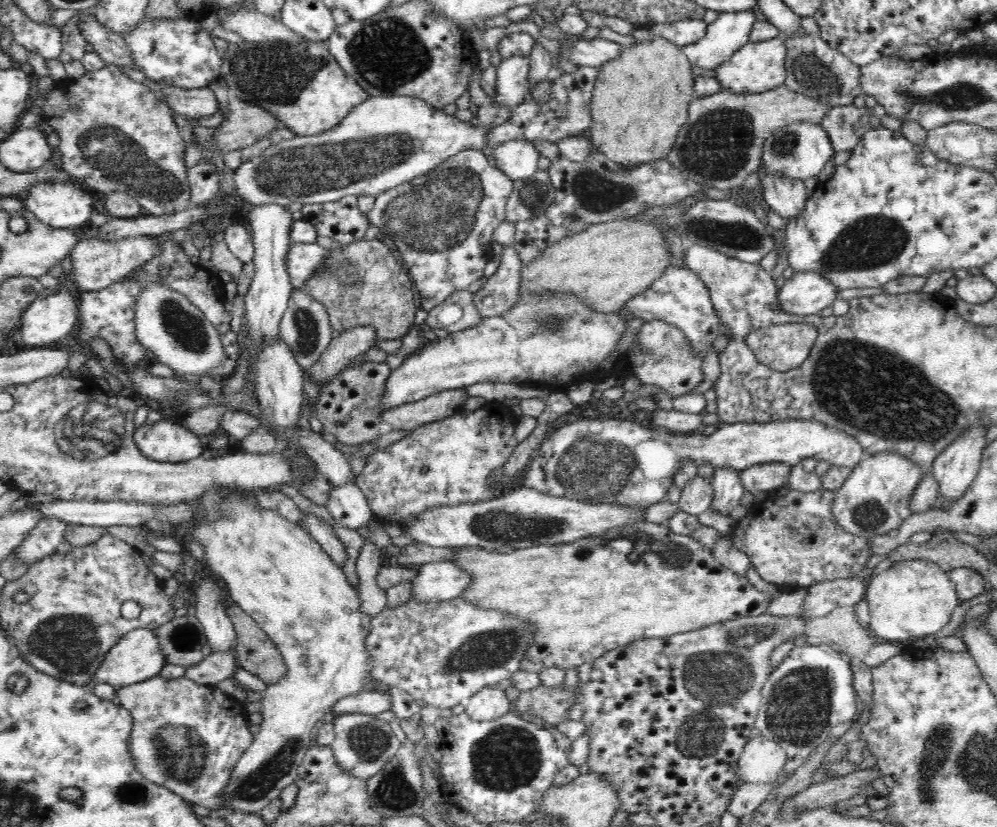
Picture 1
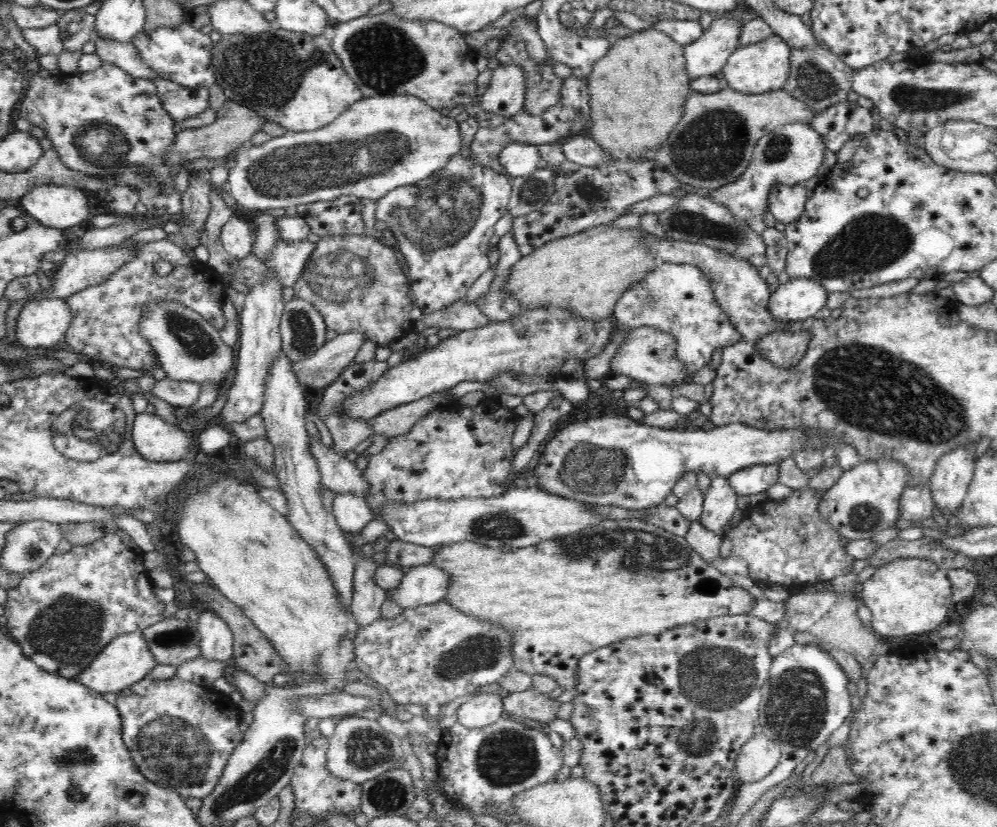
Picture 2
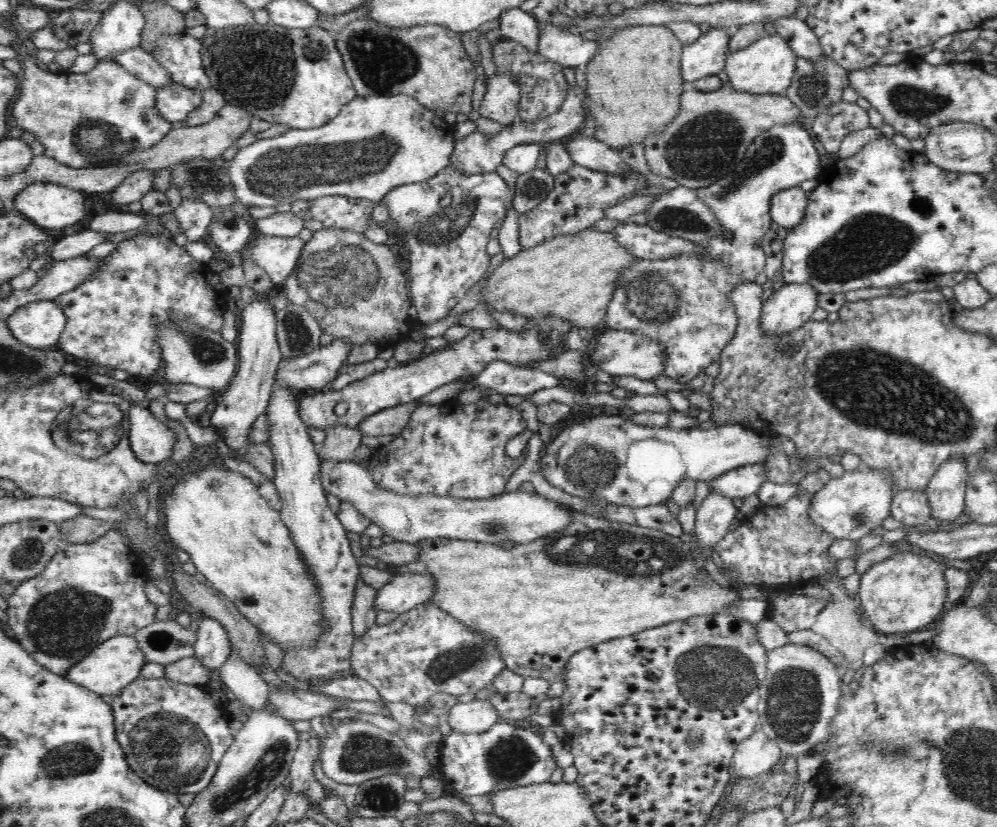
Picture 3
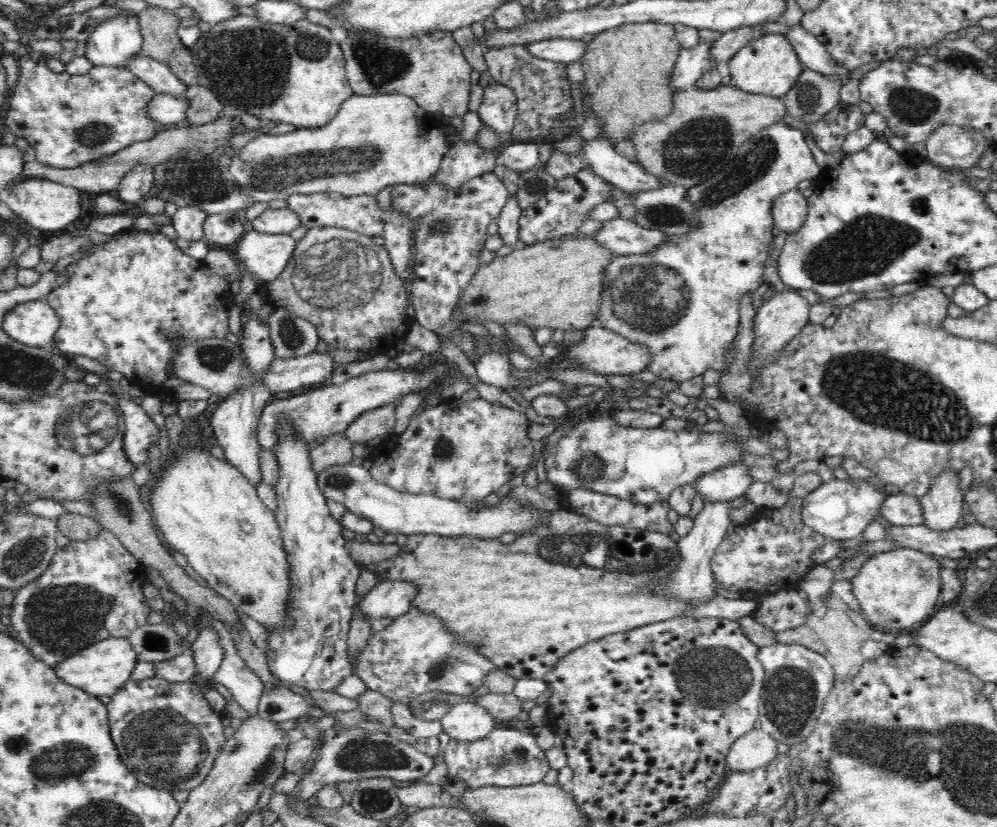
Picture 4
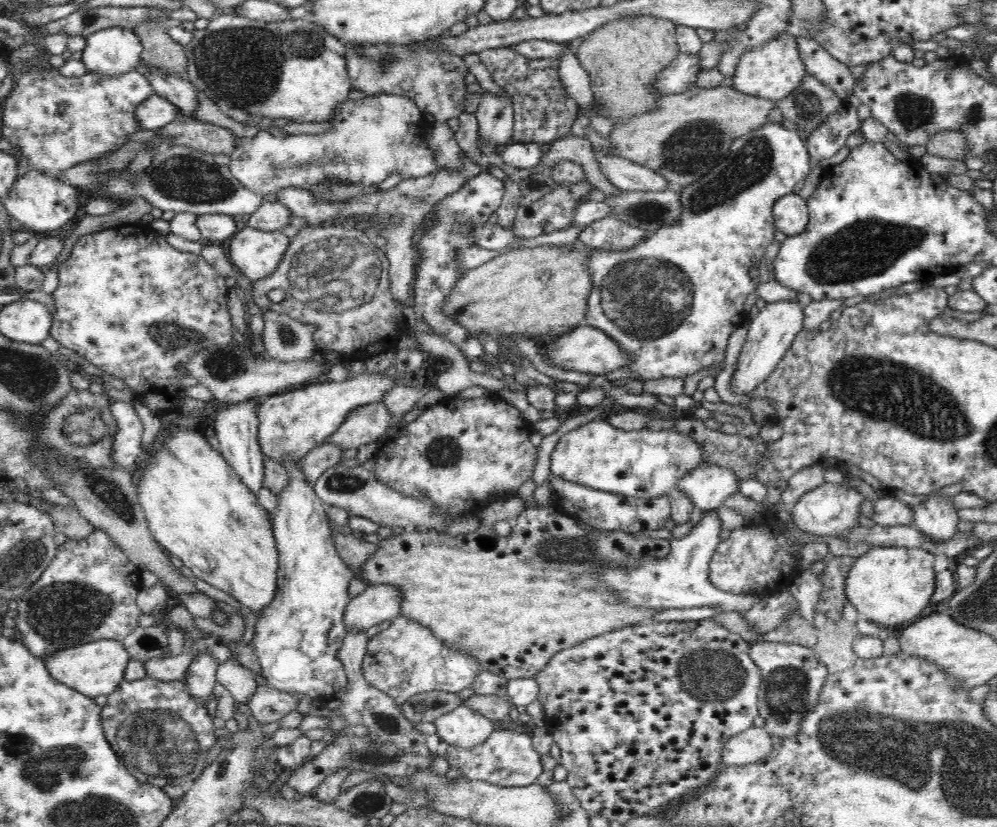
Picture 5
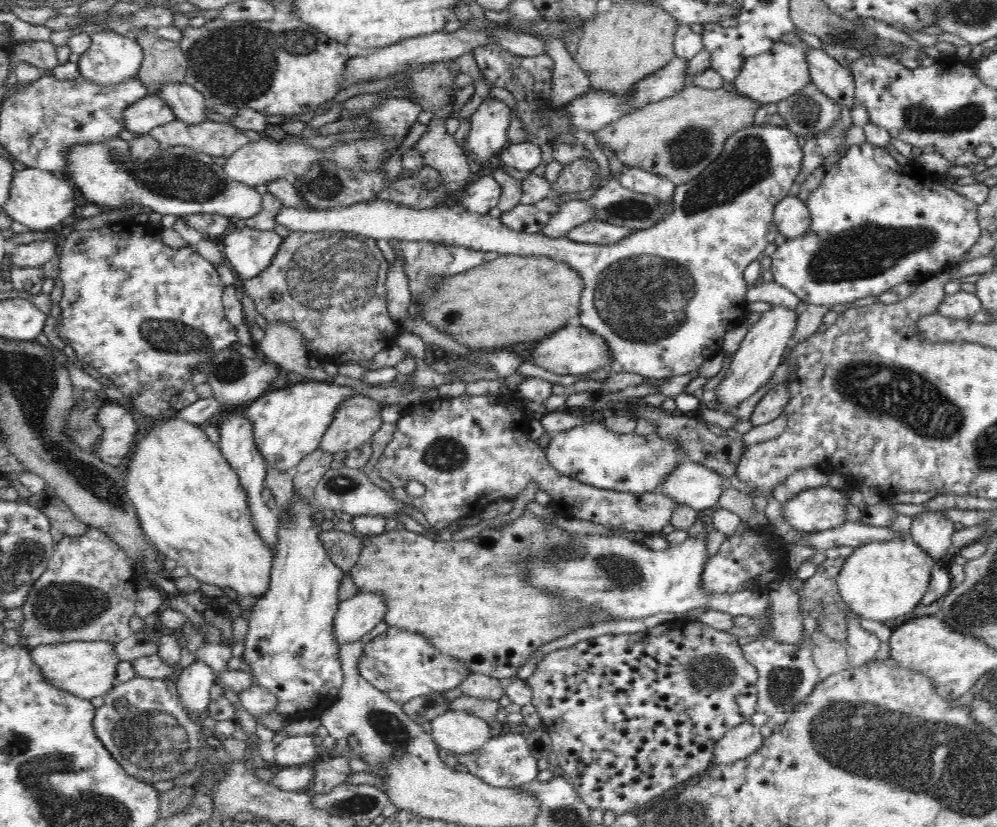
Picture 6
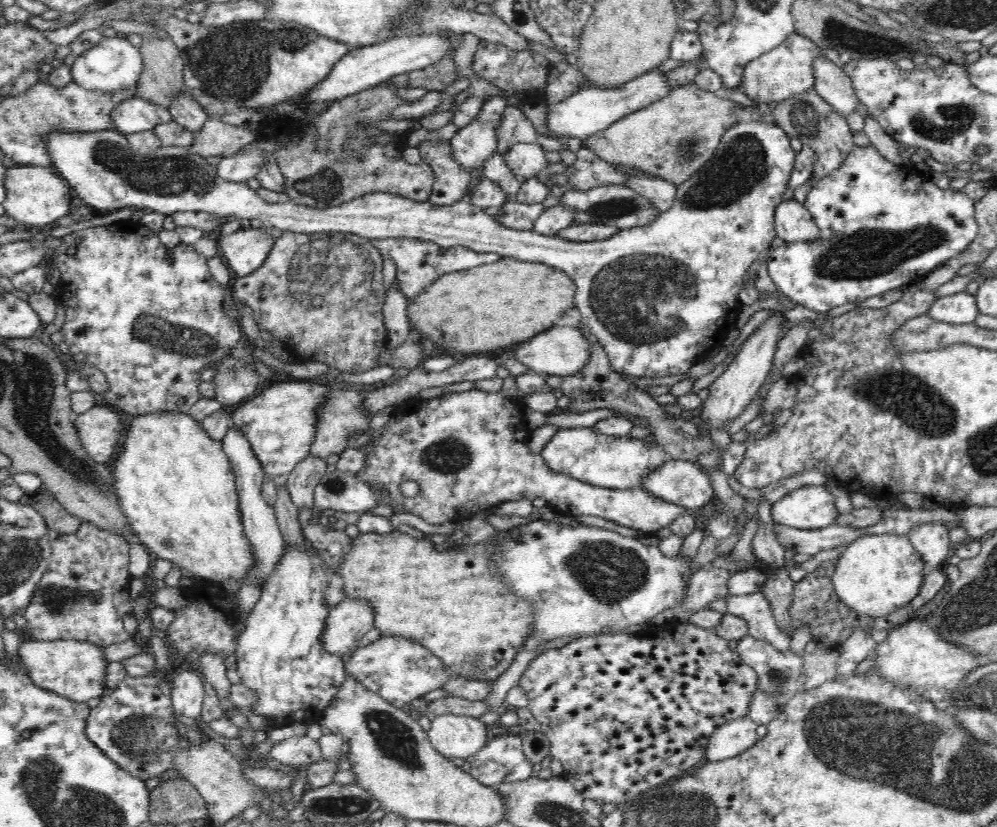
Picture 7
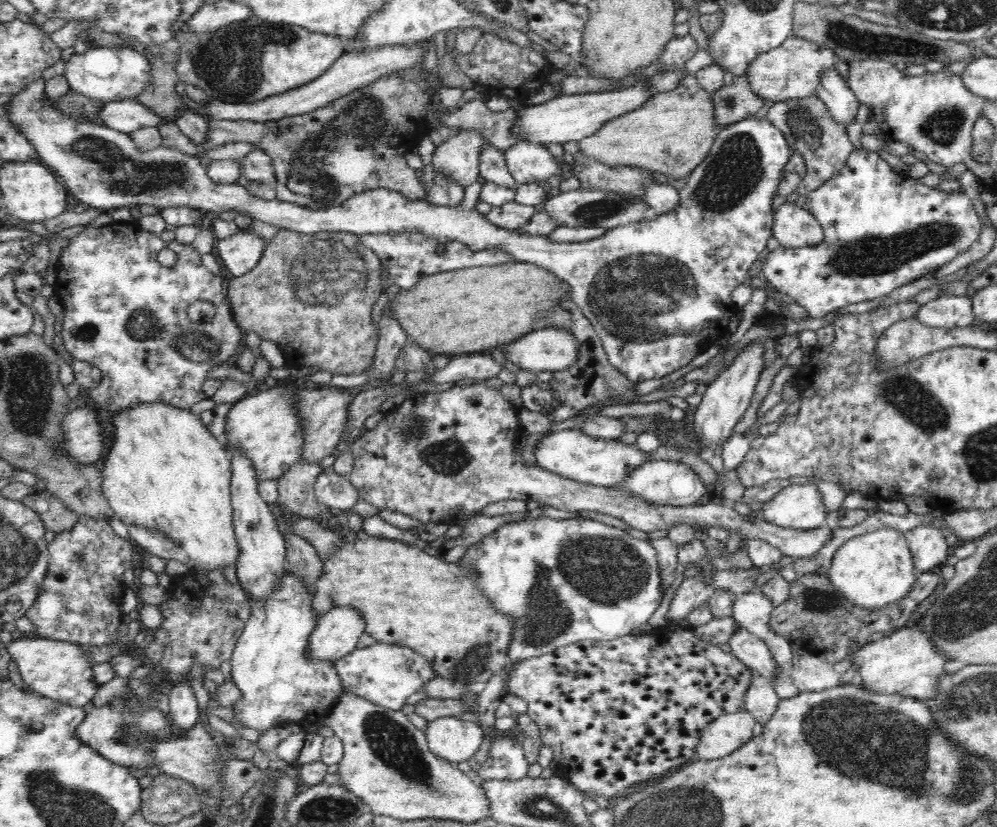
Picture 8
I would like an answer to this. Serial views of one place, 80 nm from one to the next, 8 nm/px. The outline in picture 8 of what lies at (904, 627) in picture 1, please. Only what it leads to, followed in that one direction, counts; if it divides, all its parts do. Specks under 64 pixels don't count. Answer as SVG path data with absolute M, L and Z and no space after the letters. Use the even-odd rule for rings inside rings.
M892 528L850 538L835 551L828 569L830 580L848 603L877 612L904 598L912 590L918 576L905 534Z

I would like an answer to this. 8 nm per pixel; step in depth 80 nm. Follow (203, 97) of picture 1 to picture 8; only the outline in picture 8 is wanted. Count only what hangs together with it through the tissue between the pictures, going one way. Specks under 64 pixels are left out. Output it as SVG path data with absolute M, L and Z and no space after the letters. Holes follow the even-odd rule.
M132 98L106 103L99 113L103 126L128 135L142 128L158 127L164 123L158 115Z

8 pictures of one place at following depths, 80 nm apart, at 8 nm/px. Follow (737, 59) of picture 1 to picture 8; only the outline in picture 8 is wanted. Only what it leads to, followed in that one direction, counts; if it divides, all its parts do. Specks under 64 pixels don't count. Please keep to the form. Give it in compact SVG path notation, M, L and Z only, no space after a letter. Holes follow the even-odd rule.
M791 37L765 54L760 54L748 68L746 75L756 96L772 102L806 98L816 95L822 73L836 69L838 54L809 40Z

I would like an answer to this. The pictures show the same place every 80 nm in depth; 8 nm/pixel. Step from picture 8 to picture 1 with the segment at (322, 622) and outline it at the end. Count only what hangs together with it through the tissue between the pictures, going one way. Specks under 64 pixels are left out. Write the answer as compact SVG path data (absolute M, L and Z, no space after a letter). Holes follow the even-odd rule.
M451 561L419 565L417 575L411 581L411 594L416 601L453 600L462 596L471 578Z

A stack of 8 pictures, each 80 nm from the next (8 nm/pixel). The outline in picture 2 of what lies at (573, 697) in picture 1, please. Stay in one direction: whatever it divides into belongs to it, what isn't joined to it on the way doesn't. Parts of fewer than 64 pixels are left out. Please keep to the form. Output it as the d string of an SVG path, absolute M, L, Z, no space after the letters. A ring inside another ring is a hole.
M532 688L522 692L511 692L501 699L505 716L517 720L530 718L545 724L556 718L556 712L561 705L556 698L552 699Z

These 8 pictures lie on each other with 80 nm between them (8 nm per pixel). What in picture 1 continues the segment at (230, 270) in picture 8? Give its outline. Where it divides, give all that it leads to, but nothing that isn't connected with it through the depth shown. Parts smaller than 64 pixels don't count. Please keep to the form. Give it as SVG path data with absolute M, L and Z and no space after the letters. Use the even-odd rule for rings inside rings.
M316 242L292 243L287 254L286 267L294 289L300 289L310 277L313 277L314 272L322 270L324 260L329 255L328 251Z

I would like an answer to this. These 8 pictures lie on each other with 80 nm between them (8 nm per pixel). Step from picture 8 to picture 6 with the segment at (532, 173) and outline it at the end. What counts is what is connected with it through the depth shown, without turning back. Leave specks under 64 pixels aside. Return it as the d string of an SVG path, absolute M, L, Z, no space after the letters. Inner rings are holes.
M530 141L509 145L499 155L502 164L512 166L520 172L540 172L544 165L540 145Z

